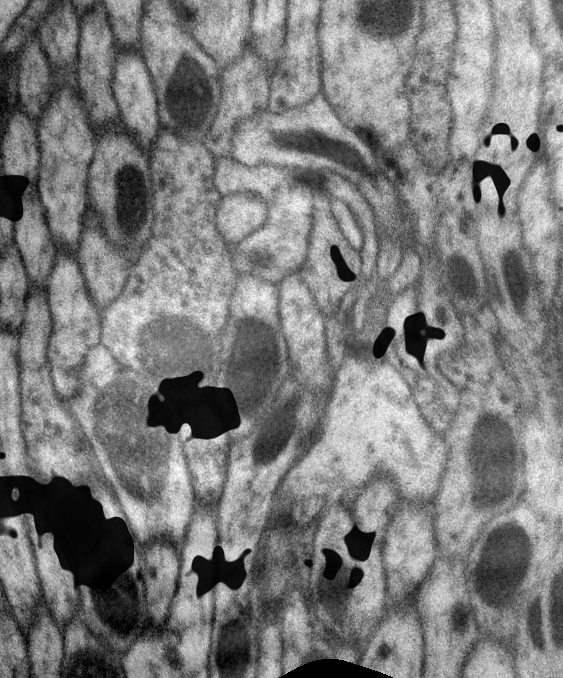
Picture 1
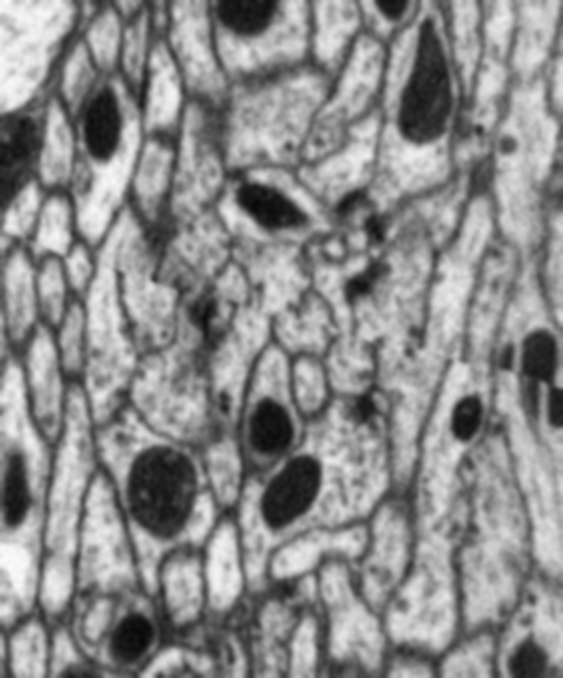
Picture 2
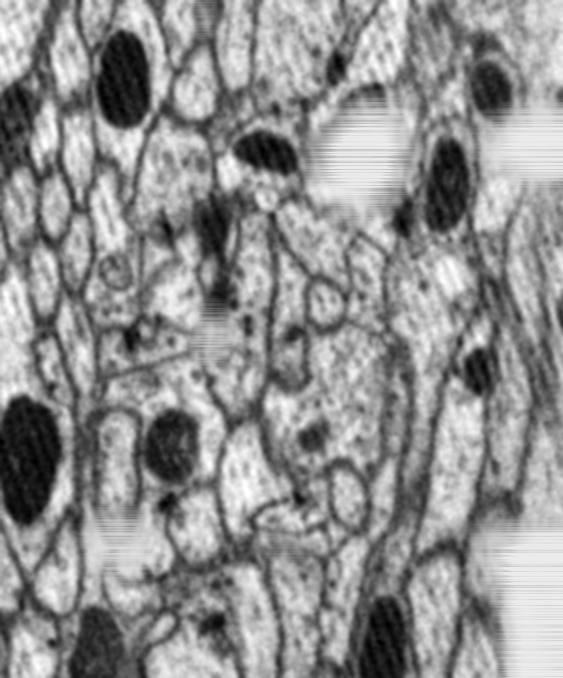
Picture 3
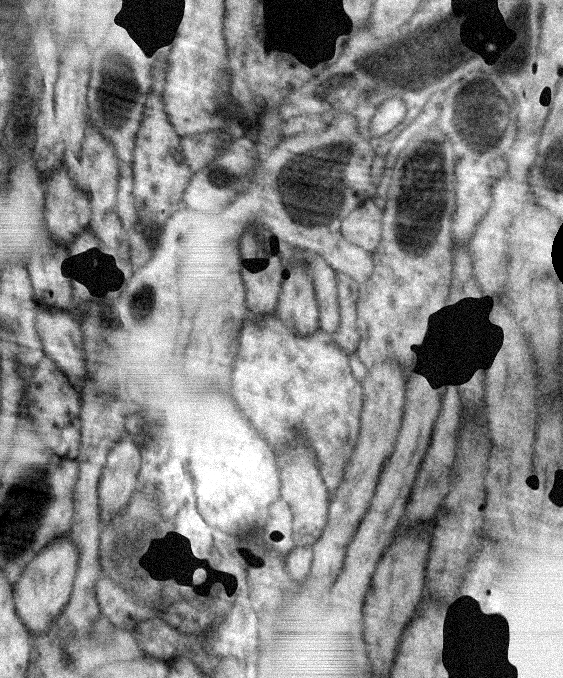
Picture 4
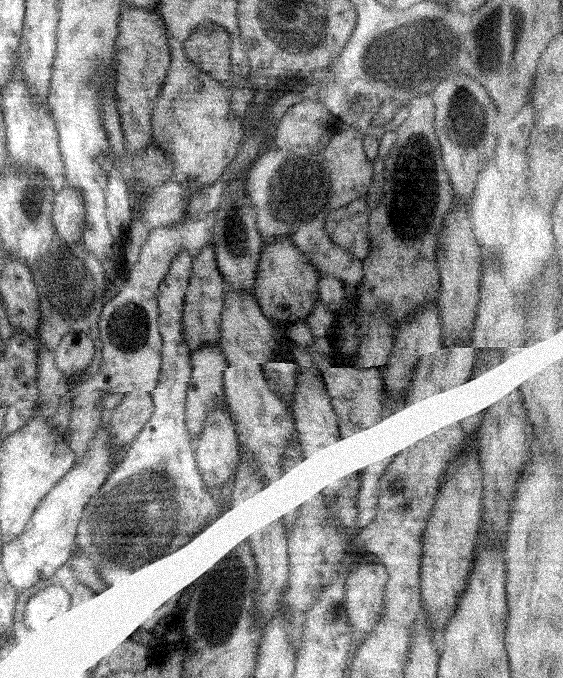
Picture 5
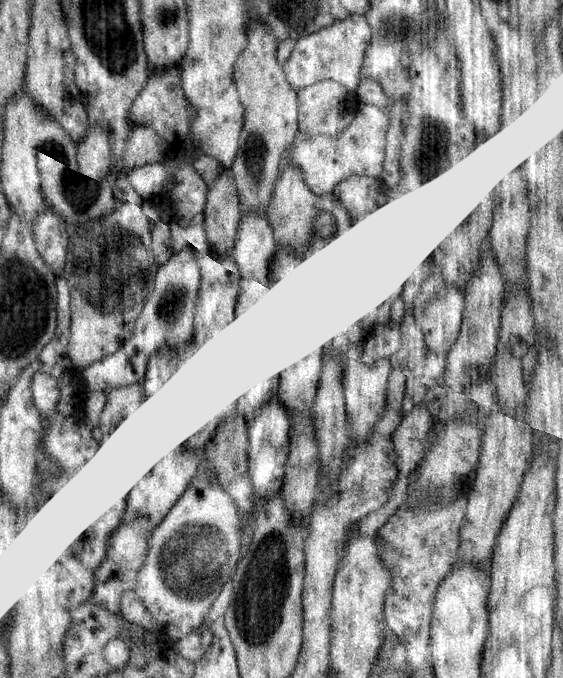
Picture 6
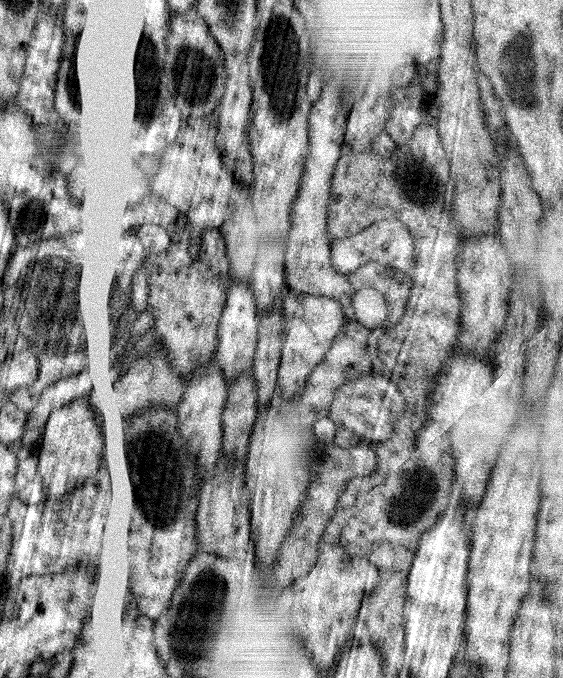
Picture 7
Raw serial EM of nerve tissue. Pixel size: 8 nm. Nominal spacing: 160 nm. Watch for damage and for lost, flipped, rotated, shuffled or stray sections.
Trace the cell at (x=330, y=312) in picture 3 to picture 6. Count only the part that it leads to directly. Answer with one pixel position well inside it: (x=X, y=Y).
(x=291, y=209)

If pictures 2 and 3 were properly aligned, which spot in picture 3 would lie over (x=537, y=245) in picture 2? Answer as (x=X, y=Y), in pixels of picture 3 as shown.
(x=560, y=189)

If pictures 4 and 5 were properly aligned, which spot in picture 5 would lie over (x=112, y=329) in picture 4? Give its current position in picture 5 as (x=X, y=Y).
(x=82, y=318)

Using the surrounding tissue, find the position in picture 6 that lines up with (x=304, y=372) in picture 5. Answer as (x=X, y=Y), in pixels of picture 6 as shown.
(x=354, y=408)

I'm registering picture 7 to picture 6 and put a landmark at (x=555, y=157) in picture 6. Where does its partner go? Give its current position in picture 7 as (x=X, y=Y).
(x=562, y=215)

